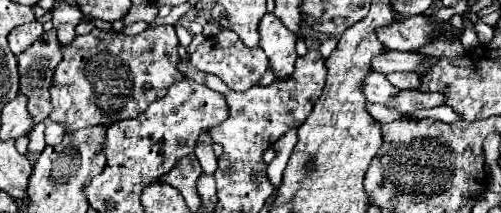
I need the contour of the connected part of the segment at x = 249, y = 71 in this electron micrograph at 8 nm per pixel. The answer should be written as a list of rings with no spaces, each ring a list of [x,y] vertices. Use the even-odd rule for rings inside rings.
[[[223,30],[221,34],[207,38],[195,52],[189,56],[189,62],[193,62],[195,68],[207,74],[219,76],[231,90],[245,92],[251,86],[257,84],[257,80],[267,72],[267,58],[261,48],[247,48],[243,42],[239,42],[239,36],[231,30]],[[193,58],[193,60],[191,60]]]

